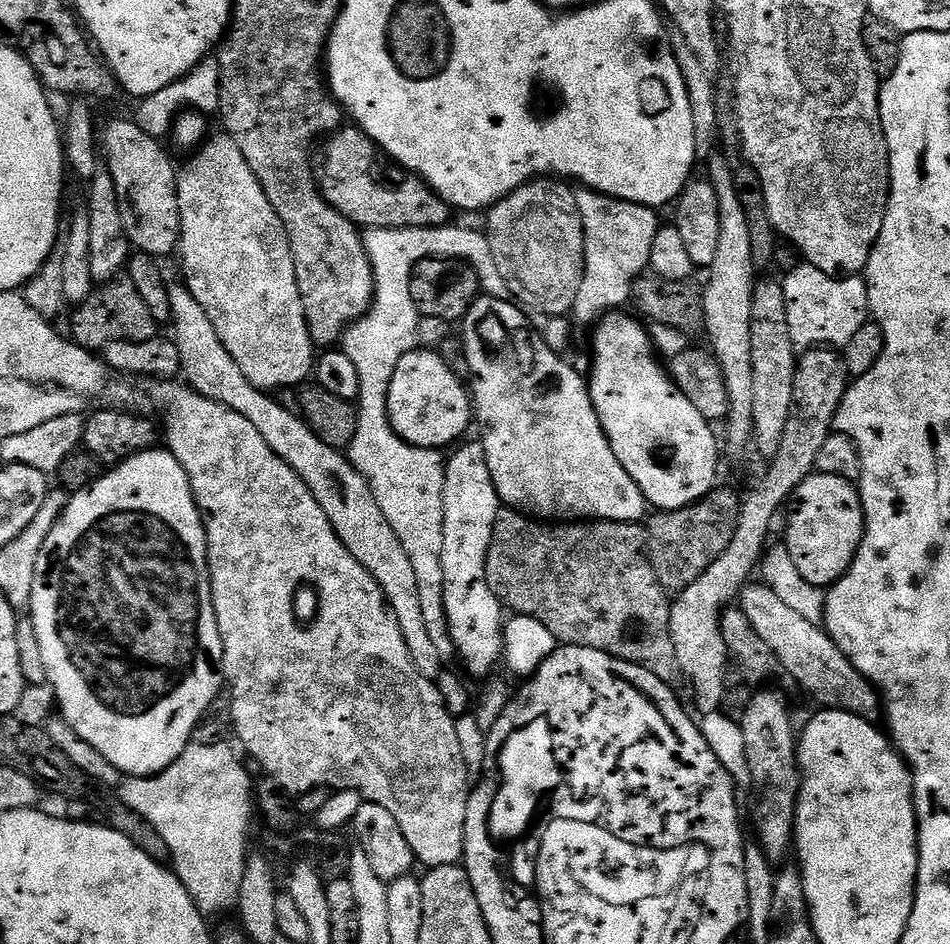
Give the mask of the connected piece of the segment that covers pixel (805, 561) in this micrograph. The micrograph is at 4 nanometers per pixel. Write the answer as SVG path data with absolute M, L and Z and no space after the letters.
M816 472L796 488L791 508L786 537L790 558L794 558L794 566L798 566L798 574L802 574L806 582L827 590L848 573L864 537L860 489L846 478Z

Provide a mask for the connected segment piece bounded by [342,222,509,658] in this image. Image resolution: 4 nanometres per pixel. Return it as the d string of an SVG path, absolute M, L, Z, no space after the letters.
M449 222L440 228L369 228L363 233L366 254L372 263L376 292L372 295L372 305L368 307L367 312L355 324L350 325L342 337L342 351L358 369L358 386L360 387L360 398L356 408L356 429L354 438L346 449L346 455L352 461L352 465L364 476L364 481L370 486L382 514L386 514L386 522L390 522L390 530L398 534L398 542L402 542L402 550L406 550L406 558L410 558L410 566L414 566L414 578L418 581L418 603L422 605L422 619L424 619L426 630L430 633L430 642L434 642L434 647L442 658L455 655L455 648L448 634L448 624L445 622L444 579L442 578L446 456L443 451L414 446L401 438L392 429L392 423L388 417L387 398L398 362L401 362L404 354L417 347L416 331L421 315L416 311L414 298L410 298L410 278L419 260L433 258L463 260L471 264L478 274L483 295L496 296L499 300L509 299L506 281L494 262L494 254L490 250L487 235L483 231L475 232L472 228L455 228L454 224Z

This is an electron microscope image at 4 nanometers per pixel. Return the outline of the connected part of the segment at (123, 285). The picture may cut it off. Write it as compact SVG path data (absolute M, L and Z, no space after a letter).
M117 278L101 283L83 302L75 305L70 336L81 348L103 350L110 342L129 340L146 342L158 335L158 321L135 289L129 278Z

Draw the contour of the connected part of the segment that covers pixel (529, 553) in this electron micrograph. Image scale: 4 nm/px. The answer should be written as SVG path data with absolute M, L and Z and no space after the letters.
M504 506L501 507L500 513L496 515L484 569L486 570L486 582L490 586L490 590L494 590L494 594L499 598L501 605L505 609L511 610L513 608L511 611L515 615L529 616L538 622L542 622L542 626L546 626L546 630L550 630L550 634L554 634L554 638L561 645L602 650L614 658L625 660L626 662L637 664L646 670L650 670L650 674L654 674L654 678L662 678L662 682L666 682L667 684L679 686L679 684L683 685L685 683L685 678L678 666L678 658L674 654L674 644L672 642L672 635L670 634L670 614L672 613L670 593L659 584L659 580L655 576L648 557L646 532L639 523L623 524L622 522L614 522L613 520L541 522L533 517L524 515L522 512L517 512Z

